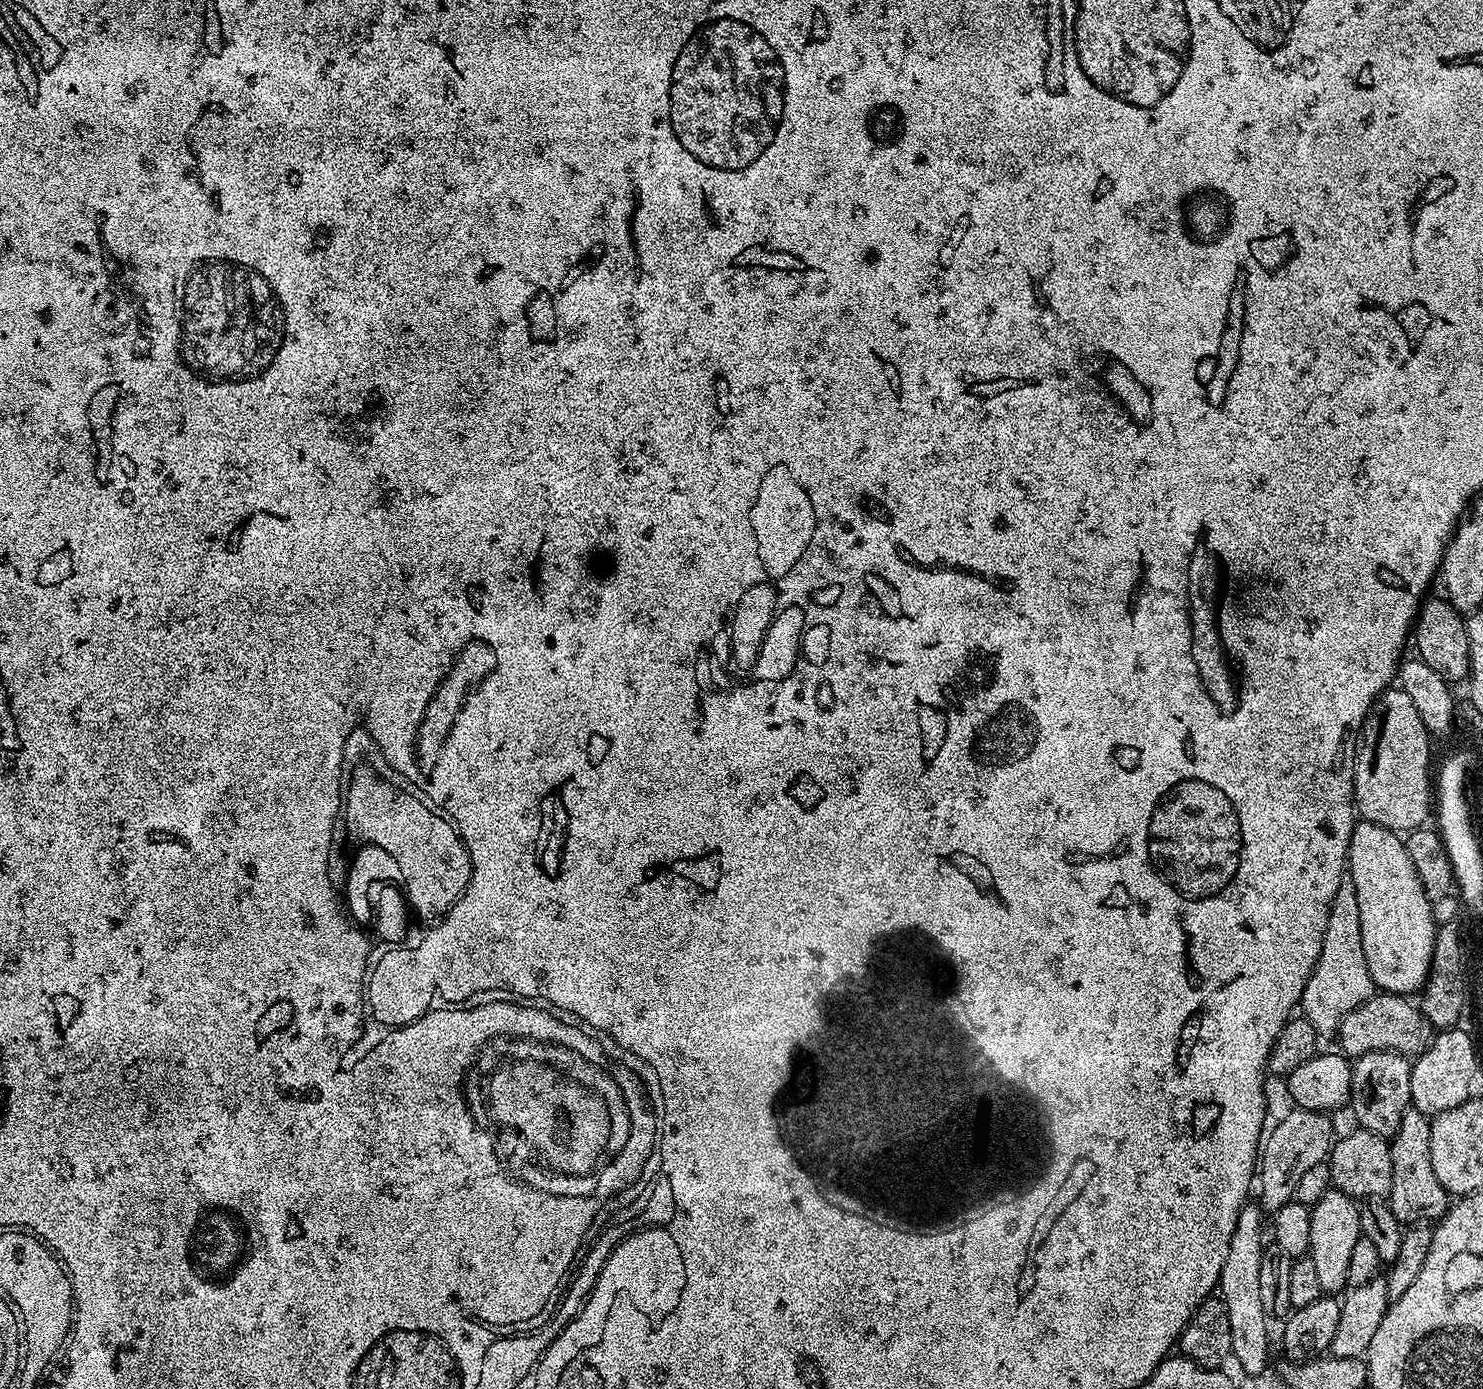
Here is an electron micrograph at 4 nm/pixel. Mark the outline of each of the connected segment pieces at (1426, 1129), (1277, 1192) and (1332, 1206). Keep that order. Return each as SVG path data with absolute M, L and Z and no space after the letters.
M1410 1106L1406 1114L1402 1114L1402 1126L1398 1126L1395 1136L1390 1140L1394 1166L1390 1205L1392 1212L1404 1226L1428 1226L1439 1222L1444 1219L1444 1213L1450 1207L1450 1193L1442 1186L1442 1182L1438 1182L1434 1175L1434 1165L1430 1162L1431 1133L1431 1119Z
M1296 1108L1281 1115L1273 1126L1272 1133L1270 1128L1263 1137L1258 1152L1258 1204L1265 1213L1275 1214L1282 1206L1289 1204L1296 1195L1302 1174L1306 1174L1310 1166L1318 1166L1327 1161L1334 1143L1332 1119L1331 1115L1323 1112L1307 1112L1305 1108Z
M1329 1190L1318 1203L1311 1205L1310 1246L1308 1256L1314 1262L1318 1273L1318 1283L1325 1294L1340 1294L1348 1288L1350 1274L1350 1253L1354 1251L1354 1242L1361 1237L1361 1205L1352 1197Z

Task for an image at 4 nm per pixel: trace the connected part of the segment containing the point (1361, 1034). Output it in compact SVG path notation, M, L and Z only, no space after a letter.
M1375 993L1367 1002L1352 1008L1340 1021L1338 1037L1341 1051L1350 1058L1370 1052L1394 1052L1415 1058L1432 1042L1436 1030L1421 1009L1405 995L1399 993Z

